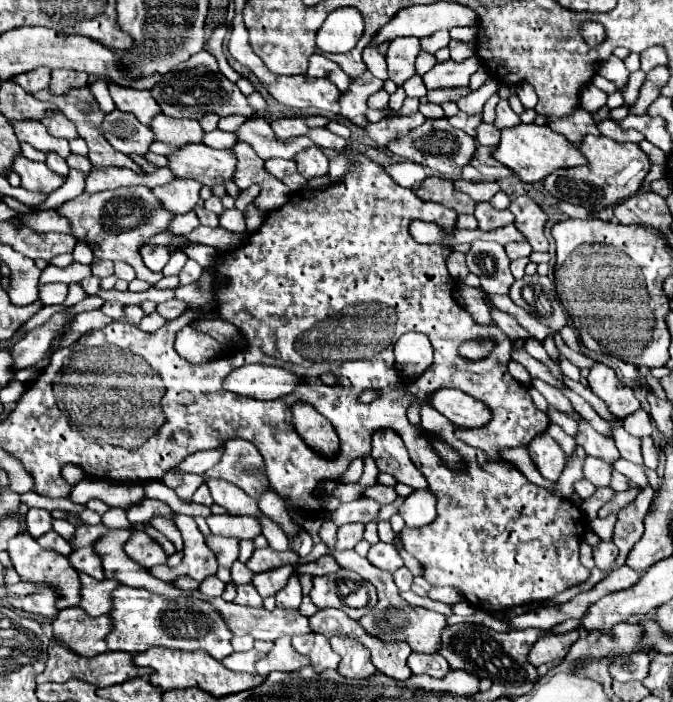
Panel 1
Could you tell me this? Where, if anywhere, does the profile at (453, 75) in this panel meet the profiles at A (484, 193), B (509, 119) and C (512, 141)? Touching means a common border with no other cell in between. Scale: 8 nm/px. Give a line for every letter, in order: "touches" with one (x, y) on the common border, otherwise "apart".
A: apart
B: apart
C: apart

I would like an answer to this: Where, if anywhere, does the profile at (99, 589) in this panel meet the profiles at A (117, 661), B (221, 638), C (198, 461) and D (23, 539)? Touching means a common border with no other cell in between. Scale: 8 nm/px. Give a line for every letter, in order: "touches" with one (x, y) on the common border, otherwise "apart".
A: apart
B: touches (111, 598)
C: apart
D: touches (79, 588)

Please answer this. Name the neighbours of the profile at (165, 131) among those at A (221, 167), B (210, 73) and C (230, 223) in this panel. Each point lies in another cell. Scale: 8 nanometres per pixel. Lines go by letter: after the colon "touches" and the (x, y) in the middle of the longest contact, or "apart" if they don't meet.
A: touches (184, 146)
B: touches (180, 117)
C: apart

